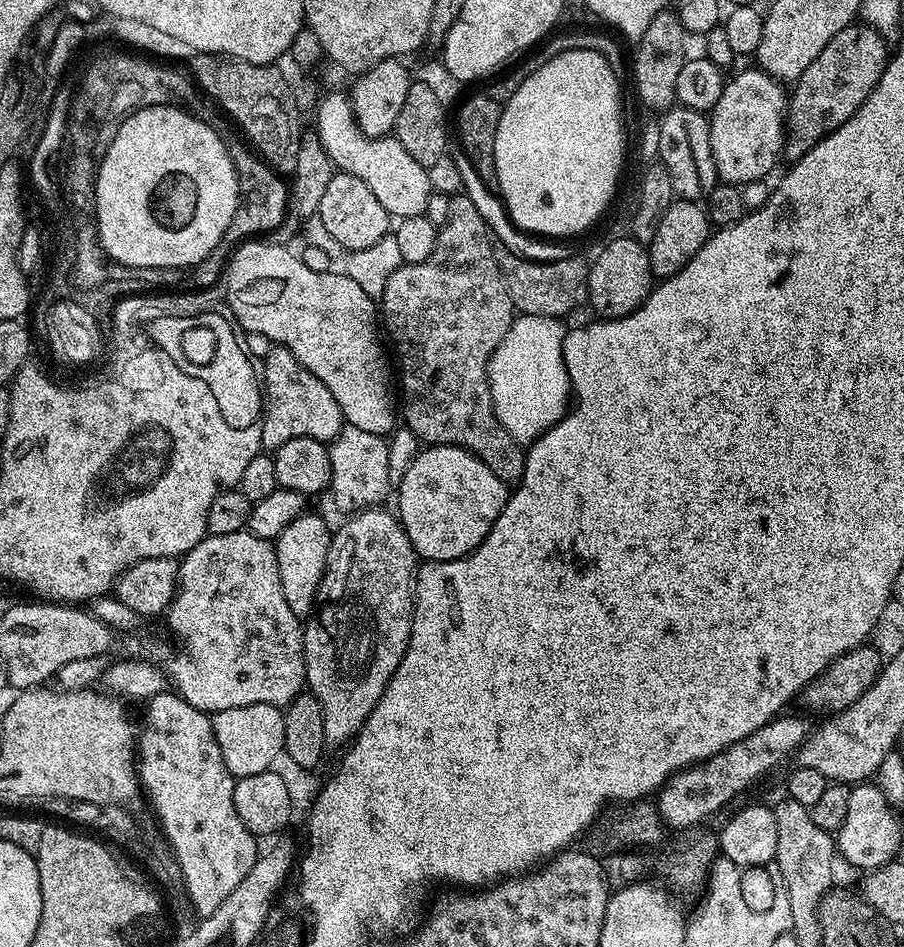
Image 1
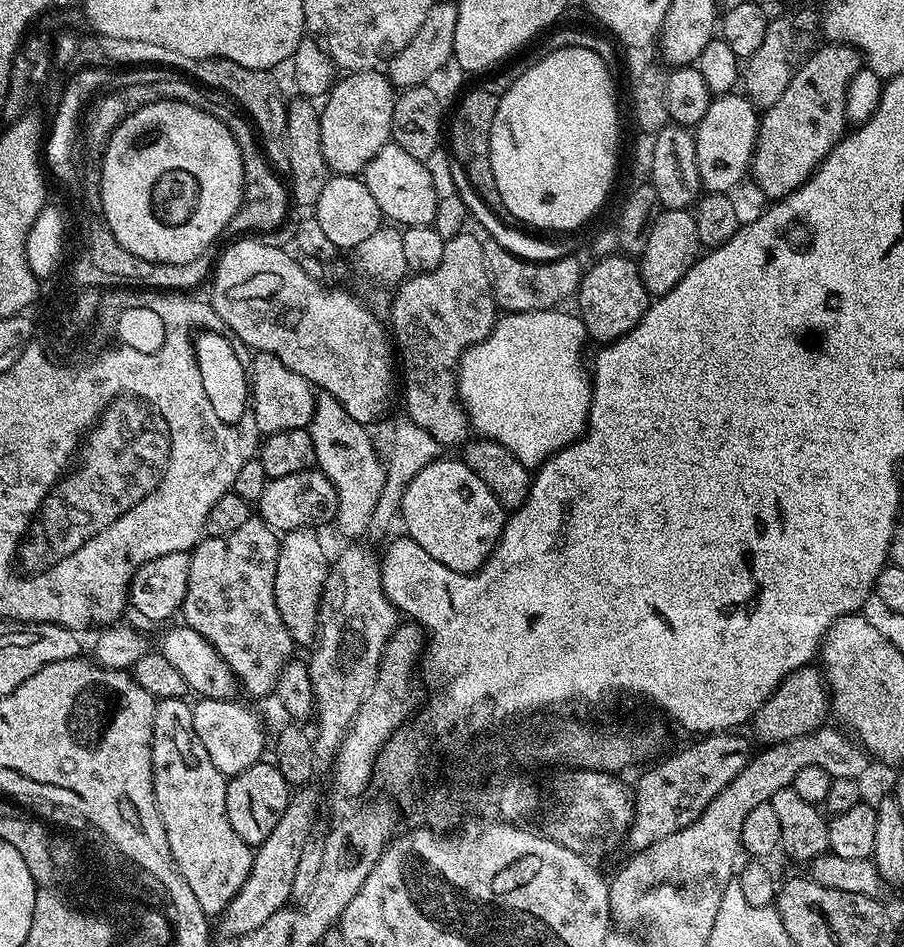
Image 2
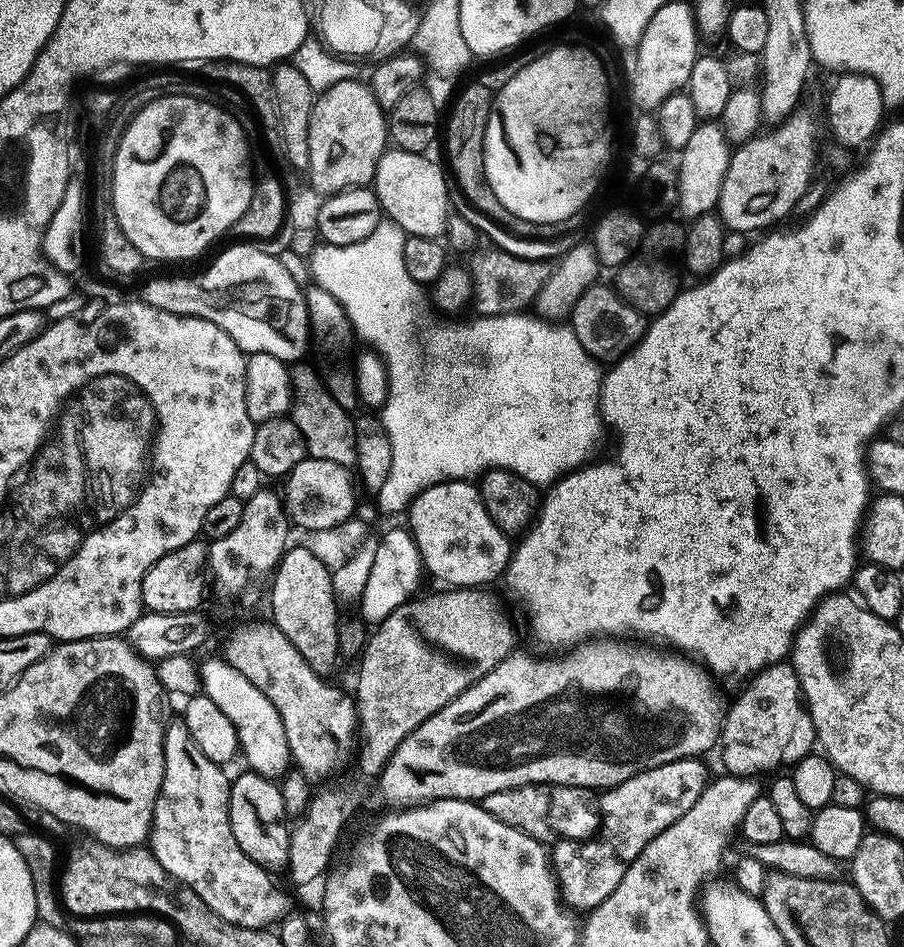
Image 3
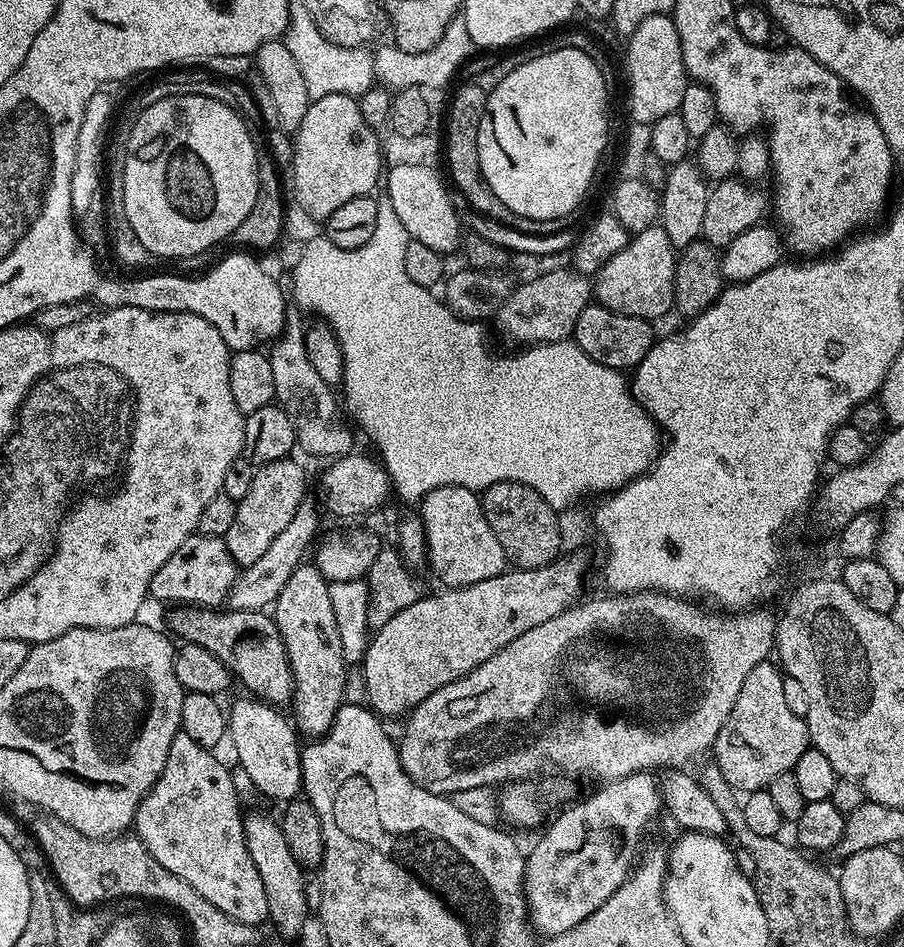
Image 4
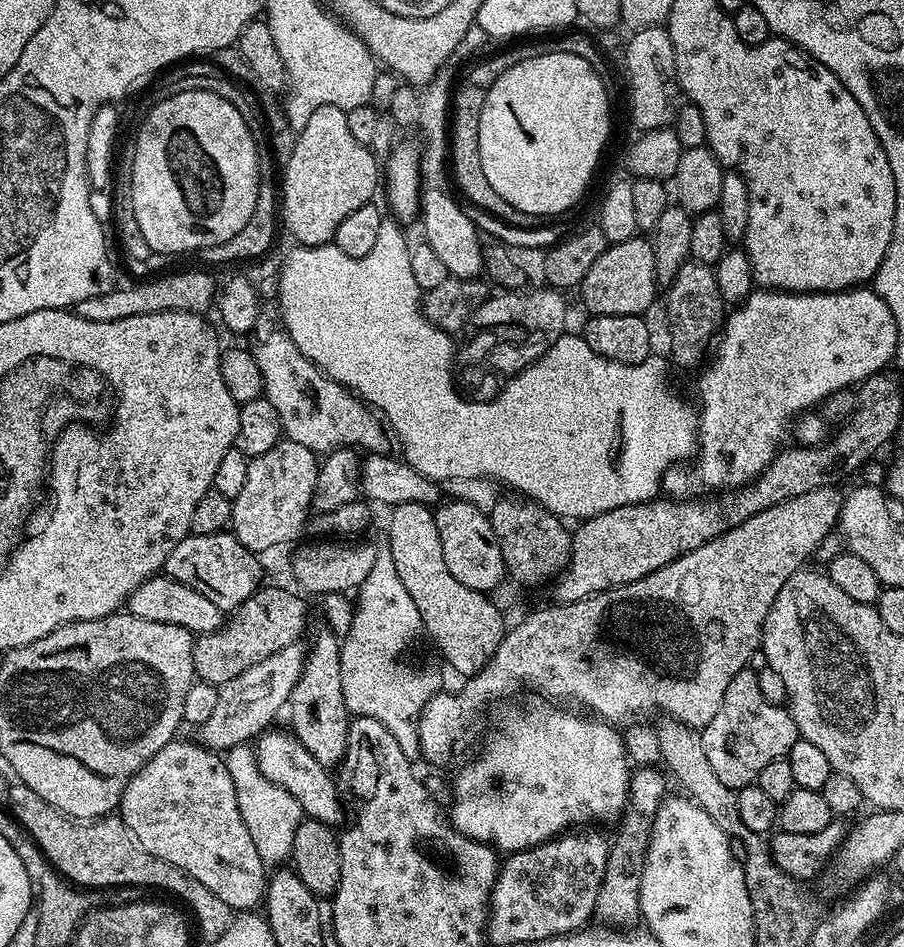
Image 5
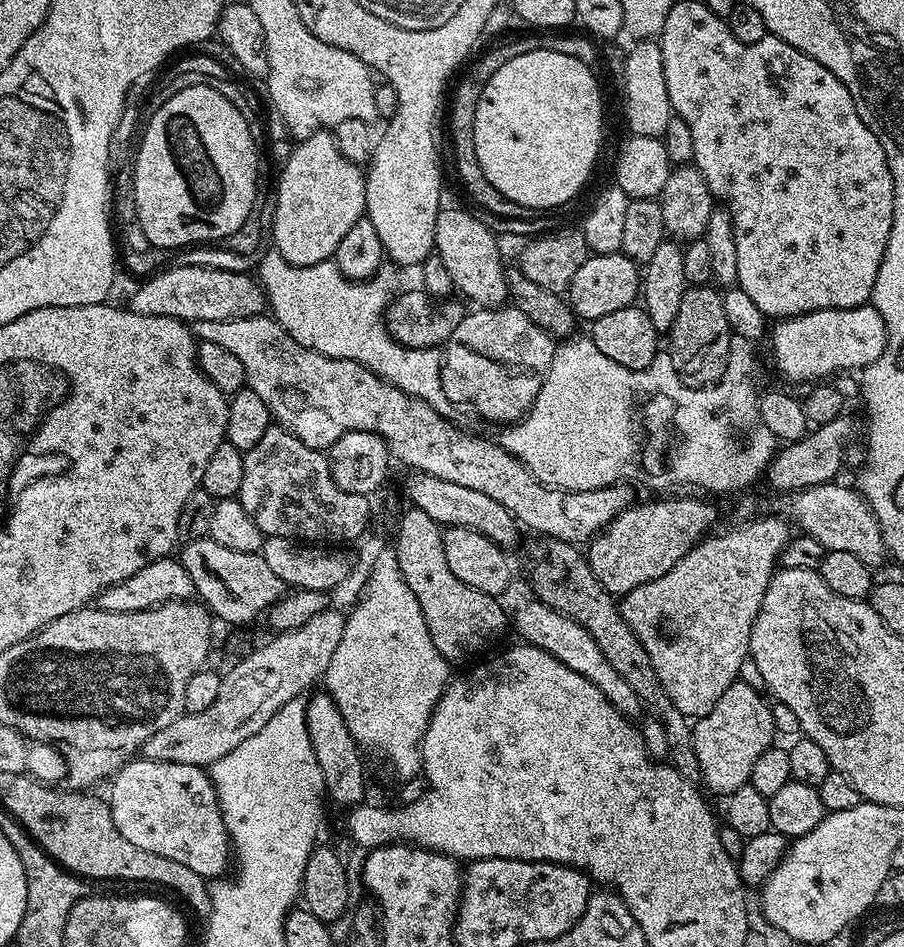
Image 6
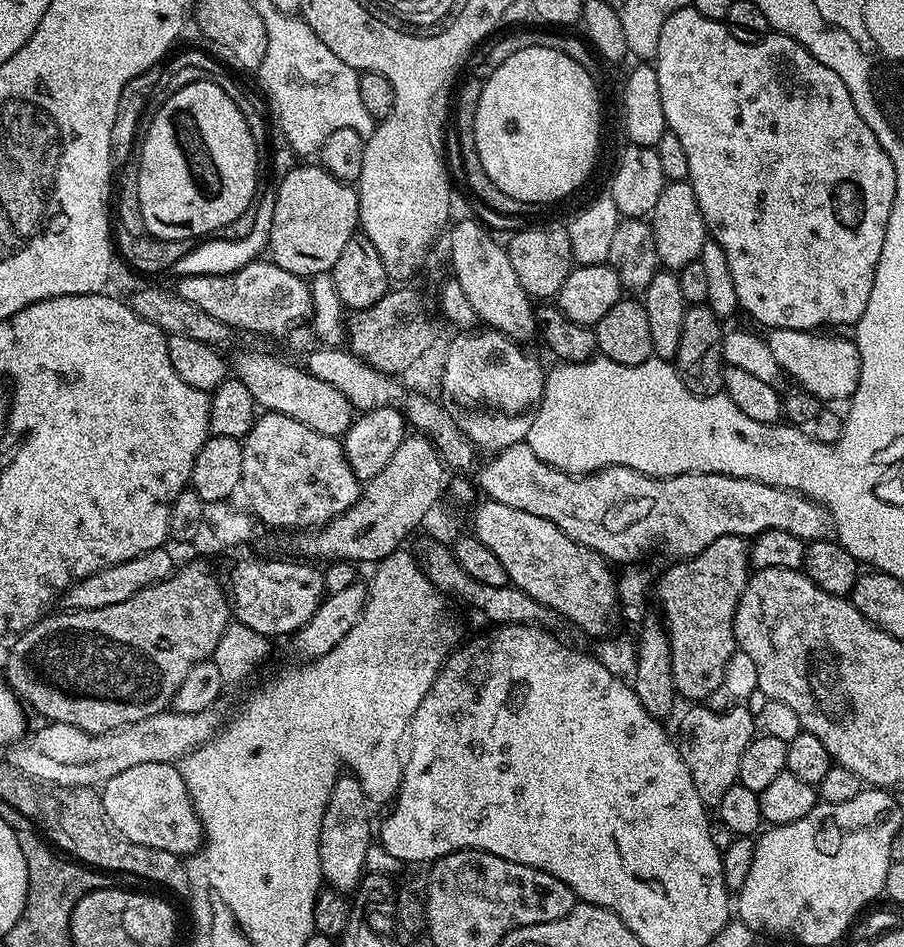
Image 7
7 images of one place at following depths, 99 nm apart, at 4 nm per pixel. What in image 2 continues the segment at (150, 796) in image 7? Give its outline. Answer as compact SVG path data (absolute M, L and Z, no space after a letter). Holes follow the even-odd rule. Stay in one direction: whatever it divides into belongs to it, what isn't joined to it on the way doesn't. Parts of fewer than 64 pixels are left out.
M187 699L162 700L156 705L152 735L152 781L158 814L162 818L162 826L166 826L166 838L170 842L170 854L174 854L174 862L178 862L182 878L186 878L190 890L194 890L194 898L198 898L200 909L209 917L219 917L234 894L242 890L242 884L250 874L254 852L249 844L238 838L238 834L234 834L234 826L230 826L230 818L226 814L228 780L220 773L218 766L210 762L210 754L206 754L198 734L194 734L194 714L192 704Z

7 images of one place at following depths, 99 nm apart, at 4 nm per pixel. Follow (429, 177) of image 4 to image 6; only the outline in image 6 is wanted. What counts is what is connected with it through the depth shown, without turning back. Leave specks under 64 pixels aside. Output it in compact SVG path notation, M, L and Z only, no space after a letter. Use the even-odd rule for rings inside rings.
M464 206L458 210L440 210L434 222L436 239L434 252L446 265L453 289L457 293L461 292L459 295L465 301L473 300L473 305L495 308L508 300L508 283L504 277L506 264L500 261L496 233L486 230L486 226L482 226L482 222L478 222L476 215L468 210Z

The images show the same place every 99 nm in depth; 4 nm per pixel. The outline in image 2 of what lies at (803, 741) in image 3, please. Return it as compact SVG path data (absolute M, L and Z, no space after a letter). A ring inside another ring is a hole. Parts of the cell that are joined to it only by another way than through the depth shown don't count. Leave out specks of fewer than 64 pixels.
M819 667L799 668L789 674L776 687L774 694L758 709L750 721L750 729L761 741L761 745L786 742L790 738L802 738L814 730L825 727L830 716L830 693L826 687L824 673Z

